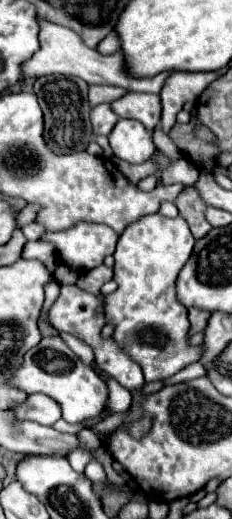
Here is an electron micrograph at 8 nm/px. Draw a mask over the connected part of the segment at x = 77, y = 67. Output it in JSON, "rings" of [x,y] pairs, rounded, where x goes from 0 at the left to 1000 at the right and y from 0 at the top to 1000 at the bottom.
{"rings":[[[172,42],[172,77],[181,89],[172,96],[95,127],[95,154],[112,150],[164,150],[164,146],[198,146],[198,143],[276,143],[276,146],[336,146],[379,162],[466,162],[466,166],[517,166],[534,173],[560,177],[647,177],[647,181],[690,181],[716,150],[741,139],[707,139],[707,143],[672,143],[664,150],[578,150],[552,143],[543,135],[543,116],[526,100],[448,108],[405,92],[379,92],[362,85],[362,77],[345,73],[345,66],[328,66],[319,58],[293,58],[284,50],[241,50],[224,42]]]}

